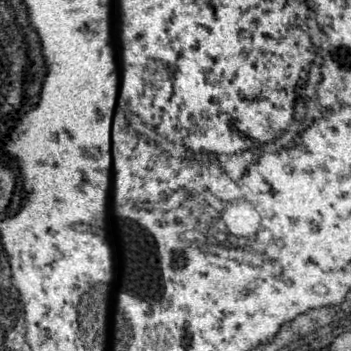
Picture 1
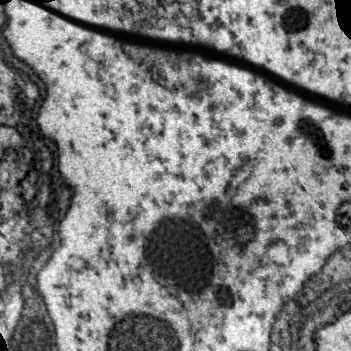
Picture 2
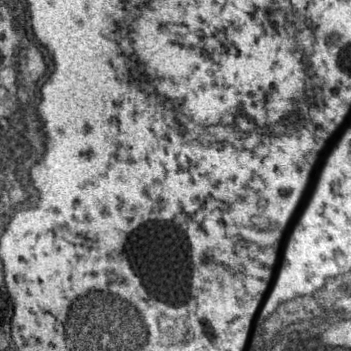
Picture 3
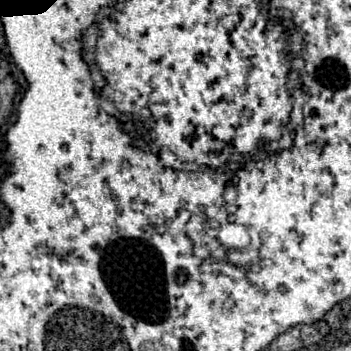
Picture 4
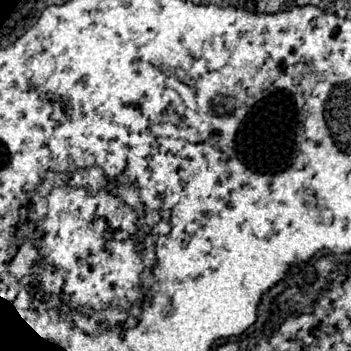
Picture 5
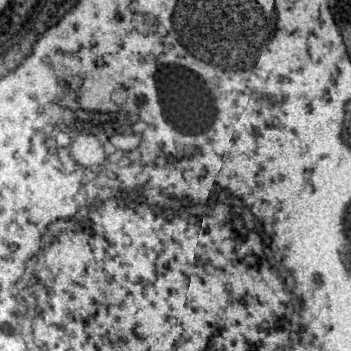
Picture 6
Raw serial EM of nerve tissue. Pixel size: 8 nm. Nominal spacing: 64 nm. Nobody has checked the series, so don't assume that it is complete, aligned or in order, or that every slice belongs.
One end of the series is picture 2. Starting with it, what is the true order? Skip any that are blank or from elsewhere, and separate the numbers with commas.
2, 5, 3, 4, 1, 6

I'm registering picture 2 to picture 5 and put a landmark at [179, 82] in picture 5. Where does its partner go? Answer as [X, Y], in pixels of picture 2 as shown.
[276, 203]

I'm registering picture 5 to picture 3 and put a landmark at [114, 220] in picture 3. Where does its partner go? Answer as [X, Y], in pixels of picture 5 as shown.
[278, 195]

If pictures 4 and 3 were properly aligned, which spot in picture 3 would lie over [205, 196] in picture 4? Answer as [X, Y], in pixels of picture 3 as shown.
[231, 181]

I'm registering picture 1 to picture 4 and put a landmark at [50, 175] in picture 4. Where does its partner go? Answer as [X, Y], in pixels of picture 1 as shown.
[75, 155]

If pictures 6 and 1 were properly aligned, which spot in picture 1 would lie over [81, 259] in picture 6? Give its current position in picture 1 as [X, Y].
[264, 117]

